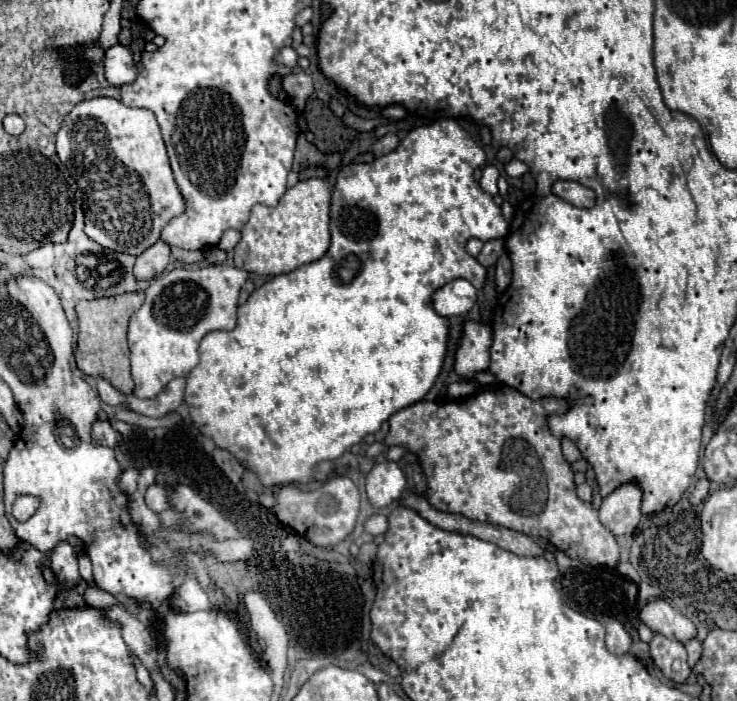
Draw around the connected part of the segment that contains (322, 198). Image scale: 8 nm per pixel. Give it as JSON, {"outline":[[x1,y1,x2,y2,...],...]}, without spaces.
{"outline":[[318,179,298,181,286,189,276,207,256,205,248,223,242,229,242,237,234,247,234,265,248,273,264,277,290,273,300,265,318,261,330,247,330,189]]}

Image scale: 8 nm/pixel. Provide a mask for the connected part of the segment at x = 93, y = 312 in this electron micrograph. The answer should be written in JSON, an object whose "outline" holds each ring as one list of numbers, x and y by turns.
{"outline":[[124,293,118,297,104,297,94,301,80,301,76,305,78,315,78,369,84,375,92,377,104,377,110,381,120,393,130,395,134,389,134,381,130,377,130,355,128,355,128,343,126,343,126,331,128,331,128,319,142,307,144,293]]}

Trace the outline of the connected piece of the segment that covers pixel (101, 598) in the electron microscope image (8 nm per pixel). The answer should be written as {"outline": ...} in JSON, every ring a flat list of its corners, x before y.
{"outline":[[94,581,86,585,86,589,84,589,82,597,84,597,84,601,86,601,88,605,98,607,98,609,106,609,106,607,112,607,112,605,118,605,118,607,126,609,126,607,124,607,124,605,122,605,122,603,120,603,112,593,108,593,108,591,100,589]]}

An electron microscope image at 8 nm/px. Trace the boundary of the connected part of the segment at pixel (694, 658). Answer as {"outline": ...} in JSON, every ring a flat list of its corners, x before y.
{"outline":[[698,639,688,641,688,643,686,643,686,651,688,651,688,665,694,667,694,665,698,663,698,659,700,659,700,653,702,653,700,641,698,641]]}

